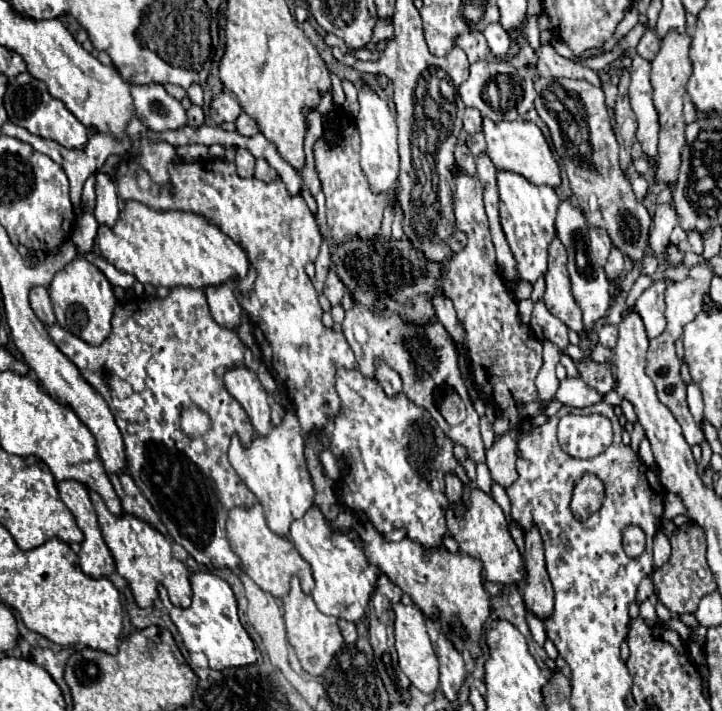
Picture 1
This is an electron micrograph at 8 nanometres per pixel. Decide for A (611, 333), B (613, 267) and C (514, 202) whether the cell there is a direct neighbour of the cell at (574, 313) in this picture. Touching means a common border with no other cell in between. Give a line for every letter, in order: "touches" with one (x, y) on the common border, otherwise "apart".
A: apart
B: apart
C: touches (546, 256)

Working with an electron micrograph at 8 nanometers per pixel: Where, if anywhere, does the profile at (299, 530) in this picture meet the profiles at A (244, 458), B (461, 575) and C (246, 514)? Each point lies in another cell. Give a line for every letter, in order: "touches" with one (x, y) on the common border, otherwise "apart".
A: touches (298, 519)
B: touches (365, 551)
C: touches (306, 562)

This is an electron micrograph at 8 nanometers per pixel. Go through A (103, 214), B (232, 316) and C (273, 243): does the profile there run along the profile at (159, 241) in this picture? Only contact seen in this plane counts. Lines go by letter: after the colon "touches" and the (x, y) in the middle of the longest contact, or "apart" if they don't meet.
A: touches (117, 220)
B: touches (219, 286)
C: touches (199, 215)

